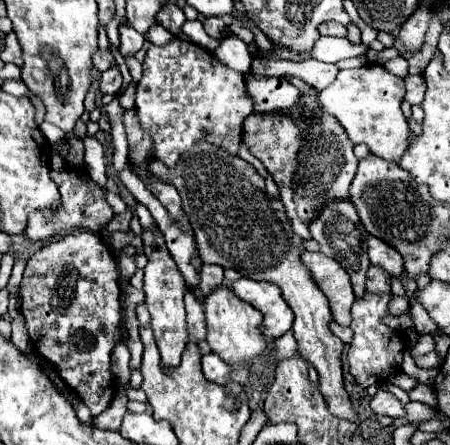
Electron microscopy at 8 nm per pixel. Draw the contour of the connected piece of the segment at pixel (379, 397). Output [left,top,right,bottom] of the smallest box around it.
[371,391,405,419]

